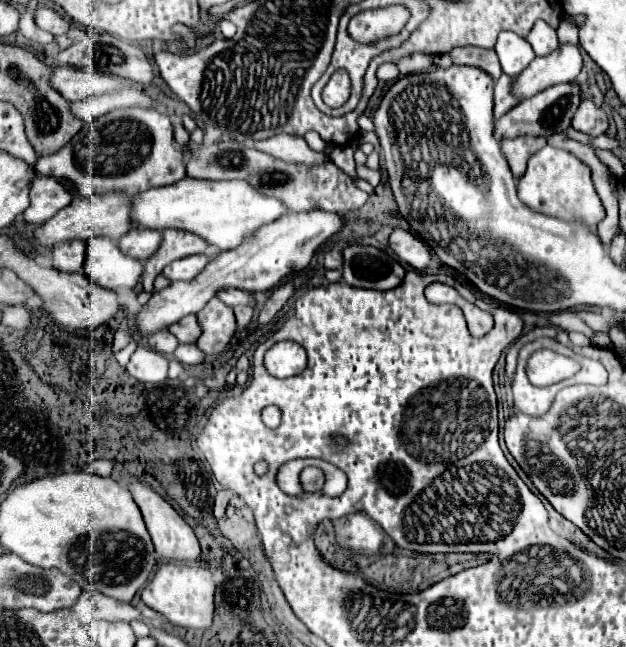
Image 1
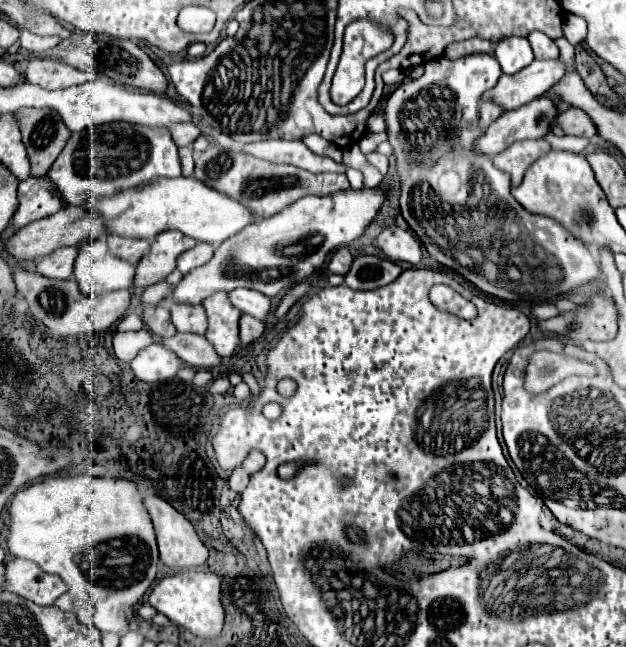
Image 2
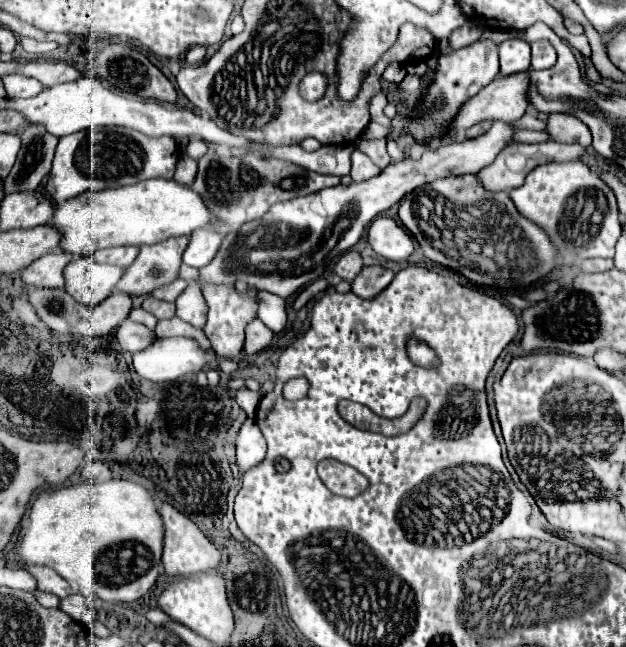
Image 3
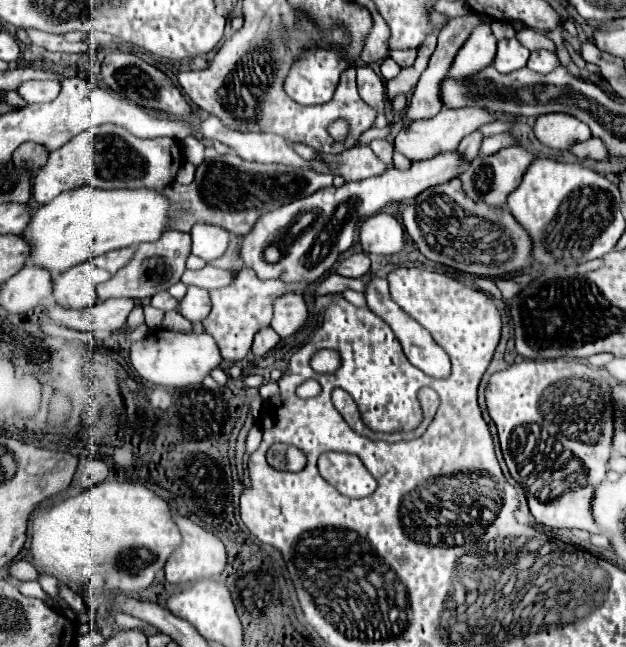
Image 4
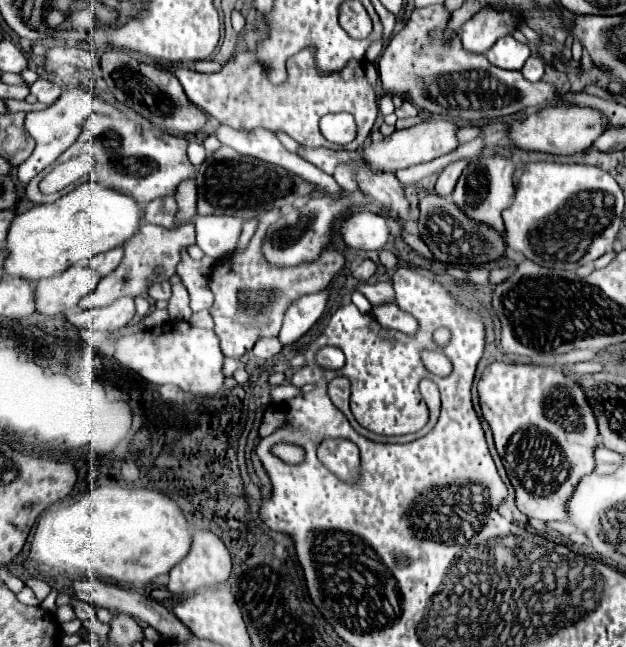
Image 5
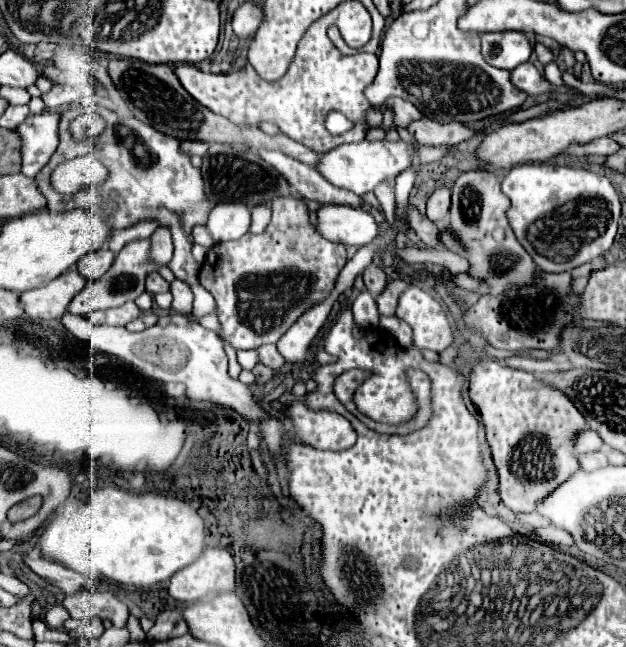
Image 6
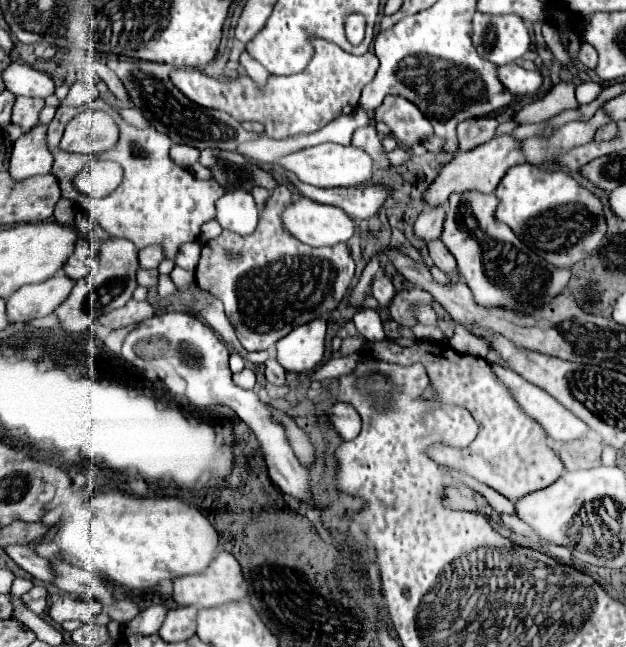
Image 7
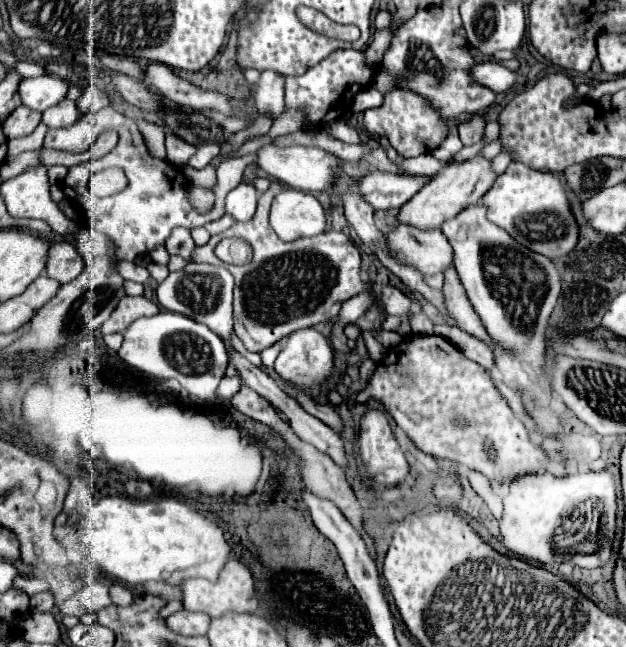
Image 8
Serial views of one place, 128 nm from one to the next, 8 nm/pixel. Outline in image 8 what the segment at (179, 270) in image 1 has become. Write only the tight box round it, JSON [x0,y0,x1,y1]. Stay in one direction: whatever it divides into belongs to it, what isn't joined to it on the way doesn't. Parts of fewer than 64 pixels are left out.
[226,182,258,220]

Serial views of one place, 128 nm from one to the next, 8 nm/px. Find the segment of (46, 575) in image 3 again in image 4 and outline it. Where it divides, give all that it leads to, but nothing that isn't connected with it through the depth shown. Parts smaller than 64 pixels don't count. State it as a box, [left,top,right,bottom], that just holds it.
[60,586,88,614]

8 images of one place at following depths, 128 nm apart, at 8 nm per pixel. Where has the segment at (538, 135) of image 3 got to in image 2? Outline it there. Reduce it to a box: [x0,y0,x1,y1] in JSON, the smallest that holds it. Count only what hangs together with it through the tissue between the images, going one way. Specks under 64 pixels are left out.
[544,132,588,152]

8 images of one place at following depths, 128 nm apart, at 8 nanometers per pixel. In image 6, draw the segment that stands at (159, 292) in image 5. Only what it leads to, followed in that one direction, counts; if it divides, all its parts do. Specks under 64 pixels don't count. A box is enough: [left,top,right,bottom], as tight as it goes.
[146,272,170,294]

